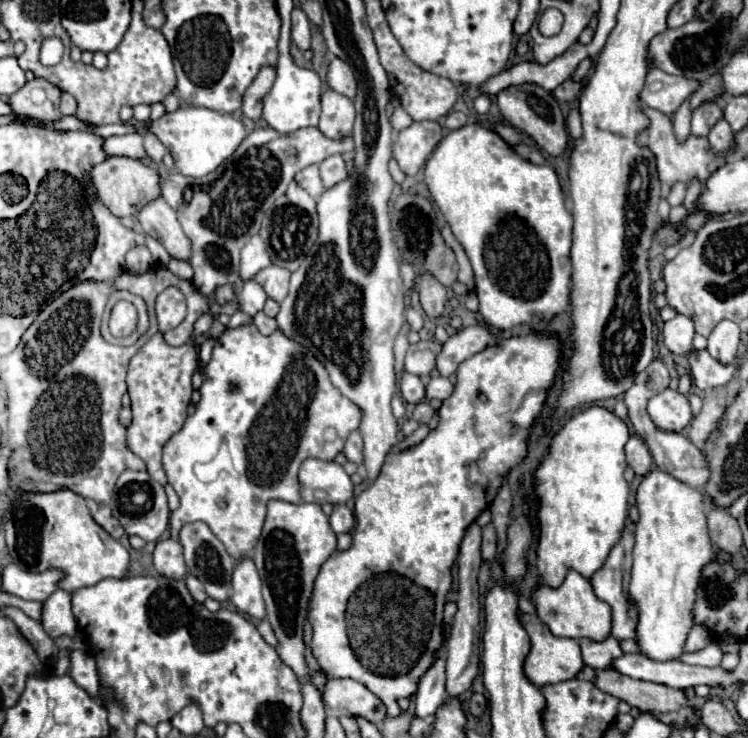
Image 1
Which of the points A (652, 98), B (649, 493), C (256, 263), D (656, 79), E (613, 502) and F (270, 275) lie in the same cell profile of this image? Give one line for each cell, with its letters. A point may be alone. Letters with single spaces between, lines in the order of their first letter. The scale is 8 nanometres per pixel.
A D
B
C
E
F

